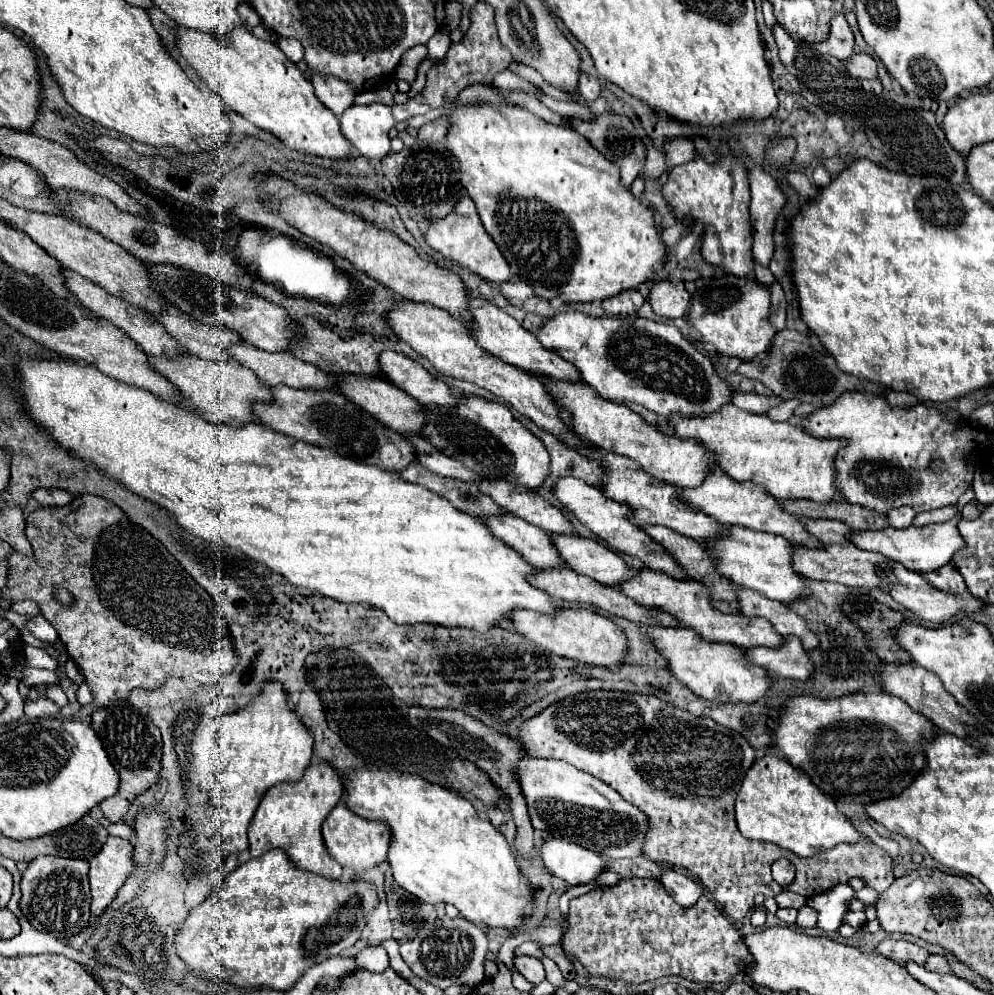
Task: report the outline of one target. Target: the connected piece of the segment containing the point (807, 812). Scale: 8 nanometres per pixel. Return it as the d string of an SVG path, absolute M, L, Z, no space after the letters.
M775 754L759 758L747 770L737 794L735 814L737 826L745 838L773 842L799 856L819 854L841 842L855 844L859 840L859 832L851 820L837 810L835 800L825 796L803 770Z

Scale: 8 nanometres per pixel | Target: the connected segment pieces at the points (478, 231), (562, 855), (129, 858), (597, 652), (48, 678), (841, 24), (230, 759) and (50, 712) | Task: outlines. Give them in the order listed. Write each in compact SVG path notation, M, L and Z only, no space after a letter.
M463 194L463 198L457 202L455 210L447 218L431 224L431 228L425 232L425 240L435 252L439 252L445 258L469 268L471 272L475 272L477 276L481 276L489 282L501 284L501 282L507 282L511 278L511 268L509 268L507 260L499 252L497 244L489 238L485 226L481 224L481 218L475 210L475 204L467 194Z
M549 838L539 848L545 868L563 878L569 886L589 884L607 870L607 860L579 844Z
M109 836L103 848L91 858L89 882L91 882L91 914L99 916L117 896L127 876L135 870L133 844L125 838Z
M517 610L513 614L513 630L537 646L547 648L551 654L589 666L605 666L611 672L617 672L625 664L625 656L629 652L625 632L609 618L591 610L557 610L555 614Z
M25 666L21 682L29 684L29 686L35 686L35 684L57 684L59 676L55 672L51 672L51 670L35 670L35 668Z
M837 14L831 22L829 38L821 44L813 44L811 48L819 54L829 54L839 60L847 60L853 54L853 46L855 46L855 36L849 28L849 22L843 14Z
M267 680L263 690L259 690L259 694L255 698L251 698L245 708L225 714L219 719L212 719L212 716L197 716L195 726L201 726L199 720L203 720L203 718L211 718L211 722L205 722L205 726L203 726L203 734L201 734L201 742L199 742L199 744L203 744L203 750L199 750L203 756L201 754L197 754L197 756L205 760L201 764L201 768L205 772L201 772L199 780L205 780L203 788L205 788L205 794L209 794L209 800L207 800L205 812L191 814L187 820L187 822L191 822L191 828L195 834L195 846L191 846L191 858L197 858L195 860L195 872L197 872L195 876L215 870L225 856L239 856L243 850L247 850L247 826L249 826L265 790L269 786L275 786L277 782L283 782L283 780L299 780L303 776L305 768L309 766L311 754L313 754L311 732L307 730L303 720L293 712L287 692L275 680Z
M37 698L33 702L25 702L25 714L29 718L43 718L43 716L57 716L59 706L47 698Z

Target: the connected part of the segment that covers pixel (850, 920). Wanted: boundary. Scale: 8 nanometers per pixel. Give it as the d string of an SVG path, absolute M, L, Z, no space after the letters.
M864 911L852 912L846 914L843 924L849 924L856 930L861 929L867 923Z

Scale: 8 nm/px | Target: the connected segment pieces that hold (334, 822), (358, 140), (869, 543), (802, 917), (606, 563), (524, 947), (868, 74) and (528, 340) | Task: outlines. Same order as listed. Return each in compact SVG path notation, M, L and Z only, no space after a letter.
M339 802L323 822L323 838L325 838L325 846L327 846L329 854L337 862L341 862L341 866L345 870L351 870L355 874L375 868L385 860L387 850L389 850L389 836L391 836L391 832L389 832L387 822L361 818L361 816L353 814L345 802Z
M387 104L351 106L341 116L341 132L365 158L383 158L391 150L389 130L397 124Z
M973 488L967 489L967 492L963 493L957 504L957 514L953 520L949 522L943 522L943 524L925 524L921 528L917 526L909 526L909 528L883 528L883 530L875 530L875 532L853 532L853 542L861 548L861 550L869 550L869 552L879 552L887 558L891 558L893 562L899 562L903 564L905 568L913 570L913 572L933 572L933 570L939 570L941 566L949 564L953 560L953 556L965 548L965 540L961 538L959 530L957 530L957 524L962 519L963 507L975 499Z
M809 906L799 908L799 916L797 916L797 920L795 920L795 924L797 924L799 928L813 928L815 922L817 922L817 912L815 912L813 908L809 908Z
M551 534L551 538L555 538L555 546L559 546L559 552L567 558L569 568L575 568L579 574L587 574L601 584L619 586L637 576L637 570L629 568L619 554L597 540L563 534Z
M523 942L517 950L515 950L515 954L529 954L529 956L535 956L535 958L543 958L543 952L541 952L541 946L539 944L535 944L535 942Z
M859 52L859 54L853 54L849 60L847 60L847 70L853 78L859 78L859 80L873 80L877 78L877 66L875 66L875 60L865 54L865 52Z
M471 298L469 312L473 316L473 322L471 322L471 328L469 328L471 334L493 356L497 356L503 362L507 362L511 366L517 366L525 372L531 372L535 376L547 376L547 378L555 378L555 380L561 380L561 382L575 382L575 384L583 382L577 366L563 360L559 354L543 348L543 344L531 332L527 332L515 318L505 314L501 308L493 306L491 302L487 302L483 298Z

